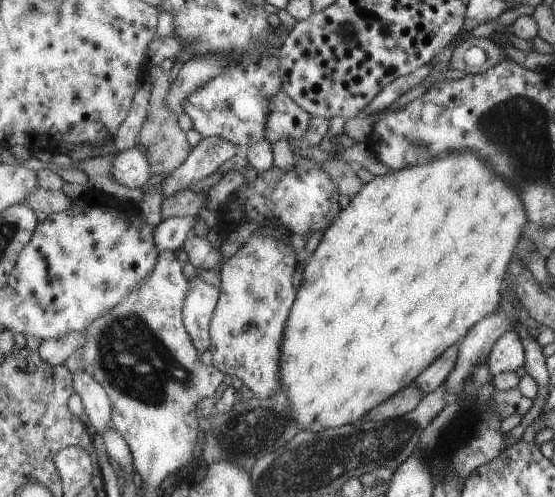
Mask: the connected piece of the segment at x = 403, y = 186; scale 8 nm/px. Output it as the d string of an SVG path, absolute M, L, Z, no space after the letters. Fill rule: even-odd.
M466 150L465 152L452 152L444 158L431 161L430 163L421 166L410 166L401 170L389 170L388 173L383 176L376 176L371 182L368 182L364 186L364 189L362 189L358 195L352 197L351 202L345 209L342 208L337 221L325 231L317 248L311 255L309 255L309 258L306 261L306 266L304 267L302 275L302 284L300 289L297 291L297 298L295 304L293 305L293 309L290 312L289 321L286 322L287 326L285 329L285 338L281 347L281 390L286 393L288 399L290 400L289 404L293 418L296 420L297 425L301 427L301 431L304 430L307 432L320 434L321 432L330 430L331 428L337 428L346 424L353 424L361 421L375 407L381 406L385 401L388 401L400 390L404 390L405 387L408 387L409 385L414 385L417 377L425 369L432 366L433 363L436 362L437 359L440 358L450 346L460 342L465 335L468 334L469 331L481 321L482 318L492 315L499 310L503 300L502 289L507 286L510 262L512 261L512 258L516 257L516 245L518 245L518 239L520 239L520 236L522 237L523 235L522 227L526 225L526 222L529 222L526 208L522 205L523 200L520 201L520 197L516 199L516 191L514 191L510 185L506 185L504 181L505 179L502 179L500 175L496 175L496 173L490 169L490 166L485 162L485 160L483 160L480 156L477 156L473 151Z

